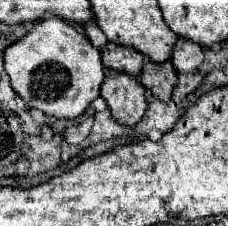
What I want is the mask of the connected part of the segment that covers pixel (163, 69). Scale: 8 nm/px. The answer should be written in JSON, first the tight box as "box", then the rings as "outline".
{"box":[139,58,177,102],"outline":[[[147,58],[143,64],[143,70],[139,74],[139,82],[145,88],[149,88],[153,96],[167,102],[171,98],[171,90],[175,86],[175,82],[177,82],[177,70],[173,68],[171,60],[157,64]]]}

